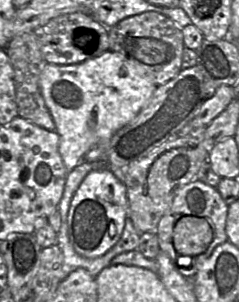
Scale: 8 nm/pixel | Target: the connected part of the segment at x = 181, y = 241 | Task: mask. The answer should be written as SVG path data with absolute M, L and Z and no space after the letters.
M197 216L181 217L173 231L173 244L179 254L197 256L204 253L214 238L208 220Z

